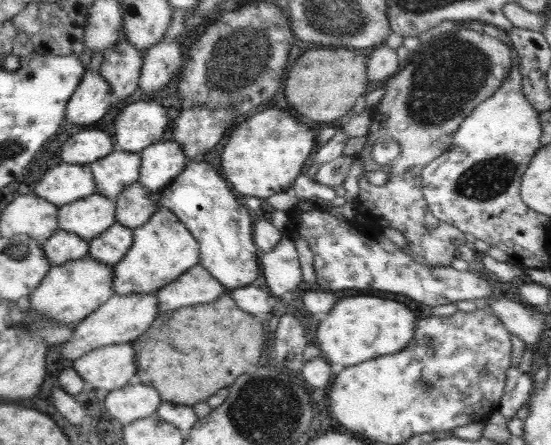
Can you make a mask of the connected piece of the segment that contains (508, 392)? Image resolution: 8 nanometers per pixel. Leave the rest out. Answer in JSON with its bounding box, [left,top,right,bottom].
[498,364,535,421]

